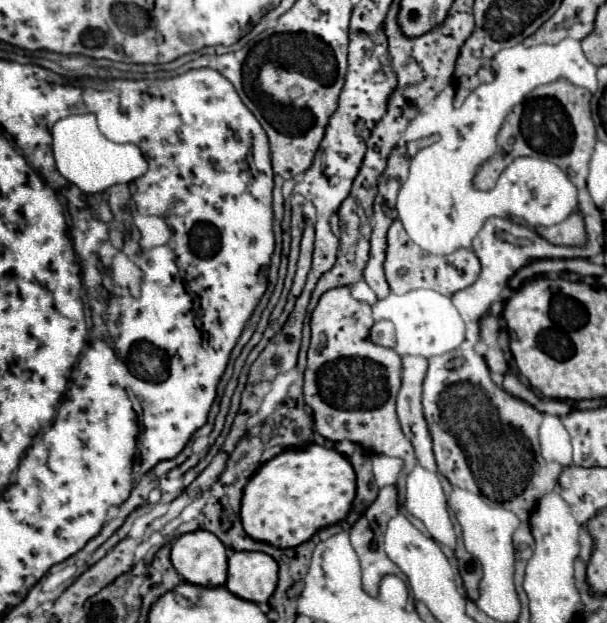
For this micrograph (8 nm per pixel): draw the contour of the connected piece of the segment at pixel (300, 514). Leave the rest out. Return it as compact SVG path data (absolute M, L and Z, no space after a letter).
M309 444L301 450L285 450L265 462L249 480L241 522L245 532L275 548L295 548L307 542L317 530L343 520L355 498L355 472L349 460L337 450Z

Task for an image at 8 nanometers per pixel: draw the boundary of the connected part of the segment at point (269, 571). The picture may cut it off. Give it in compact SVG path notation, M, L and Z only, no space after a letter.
M231 552L225 588L249 602L267 602L277 586L277 562L263 552Z

